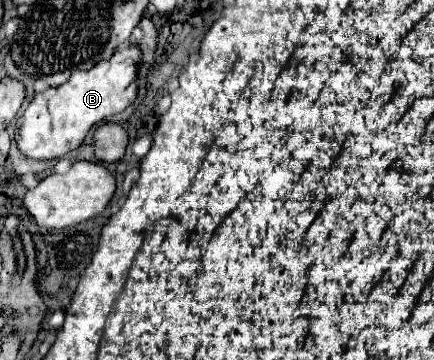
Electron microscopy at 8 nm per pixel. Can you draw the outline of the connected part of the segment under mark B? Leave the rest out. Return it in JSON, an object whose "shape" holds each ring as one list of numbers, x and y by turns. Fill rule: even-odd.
{"shape":[[127,46,117,50,109,60,101,60,87,72,73,72,71,78,55,88,47,88,31,100,23,116,17,120,17,148,33,160,61,158,81,146,87,132,107,116,123,112,137,94,135,74,139,64,139,48]]}

